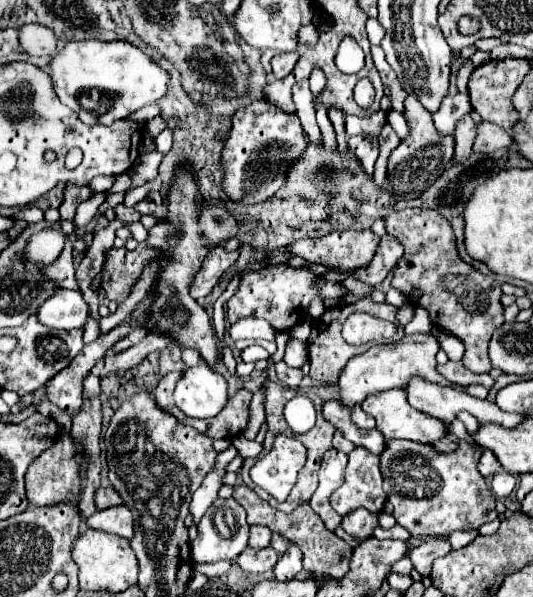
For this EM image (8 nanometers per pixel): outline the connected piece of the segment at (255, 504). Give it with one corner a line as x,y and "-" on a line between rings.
238,485
234,489
234,499
246,509
248,513
248,523
250,525
266,525
270,527
274,533
286,537
288,541
296,543
296,547
300,547
302,555
304,555
304,569
306,571
312,571
320,577
324,575
330,575
330,577
344,577
348,573
348,563
350,563
350,557
352,557
352,547
344,541
344,539
338,539
332,531
326,529
324,521
312,511
310,503
302,503
300,507
296,507
292,513
280,513
278,509
270,507
264,499
260,499
252,489
248,489
246,485

